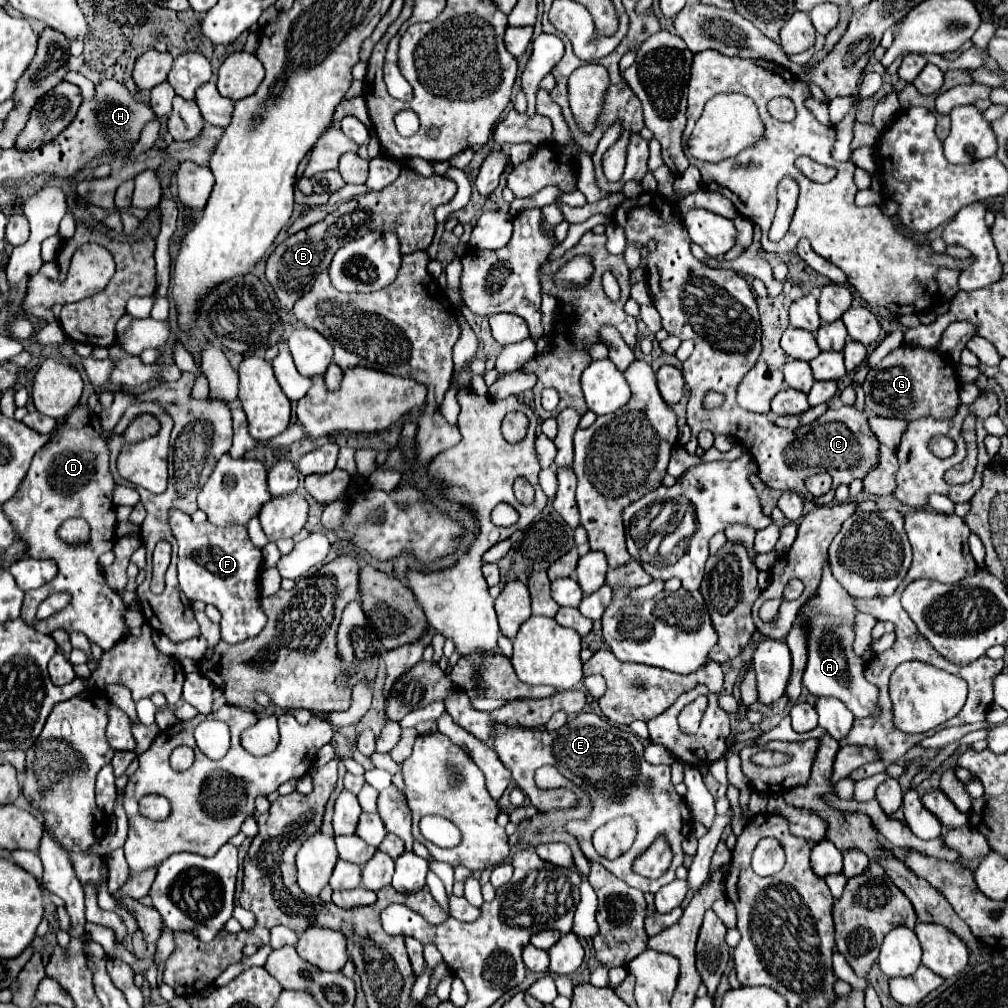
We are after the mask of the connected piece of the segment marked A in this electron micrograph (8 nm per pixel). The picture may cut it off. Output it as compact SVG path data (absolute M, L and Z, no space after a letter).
M829 565L823 571L823 581L819 591L807 605L800 608L807 629L807 667L803 673L803 685L815 697L837 697L855 717L875 715L877 709L877 687L867 683L863 677L865 661L853 653L855 639L855 597L851 597L831 575Z

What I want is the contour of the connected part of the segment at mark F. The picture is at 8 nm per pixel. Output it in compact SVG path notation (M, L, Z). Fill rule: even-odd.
M171 509L169 513L169 527L173 537L179 545L179 587L191 601L203 601L211 603L221 611L221 639L225 643L239 643L249 637L255 637L267 623L267 615L261 609L261 571L263 571L263 553L255 545L251 545L251 539L247 535L245 525L229 525L229 527L217 527L209 521L205 523L193 523L189 515L185 515L179 509Z

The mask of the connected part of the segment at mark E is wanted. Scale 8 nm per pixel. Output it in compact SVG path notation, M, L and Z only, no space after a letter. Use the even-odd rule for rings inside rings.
M579 713L577 723L567 723L557 733L545 733L545 729L535 729L535 731L519 729L519 727L507 729L505 725L495 725L493 747L499 755L499 759L505 763L505 767L509 767L517 787L529 795L531 805L537 809L545 809L551 803L551 801L545 801L545 795L543 795L545 791L533 783L535 771L543 765L557 767L561 775L575 781L591 795L591 801L593 801L591 817L587 821L577 821L577 823L567 825L567 827L571 827L569 831L581 841L581 849L587 859L599 861L615 877L619 877L621 881L629 883L635 889L641 889L643 893L655 893L663 885L667 885L675 879L675 869L679 865L683 865L683 861L685 861L681 843L683 843L683 839L687 839L691 835L693 819L691 819L691 813L689 813L683 797L677 795L675 787L671 785L669 767L647 763L643 759L641 739L637 739L637 735L633 735L629 729L611 725L595 713ZM647 779L653 781L651 789L645 787ZM619 815L631 815L637 821L637 839L627 853L617 857L617 861L609 861L593 849L591 835L597 827L605 825L607 821L619 817ZM661 833L673 845L673 865L669 867L669 871L663 877L659 877L655 881L635 875L631 871L633 859L639 853L643 853L655 841L655 837Z

